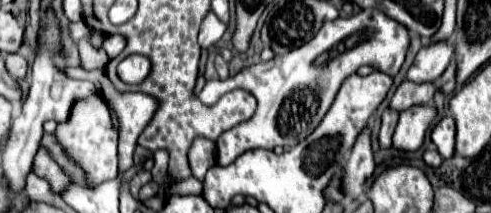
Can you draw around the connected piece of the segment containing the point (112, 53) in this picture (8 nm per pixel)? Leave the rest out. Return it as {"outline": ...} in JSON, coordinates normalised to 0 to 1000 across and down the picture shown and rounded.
{"outline":[[[220,164],[208,221],[216,230],[220,268],[228,277],[228,268],[236,268],[240,249],[248,249],[248,230],[257,221],[257,174],[253,174],[253,164]]]}

